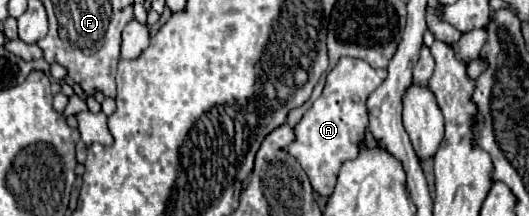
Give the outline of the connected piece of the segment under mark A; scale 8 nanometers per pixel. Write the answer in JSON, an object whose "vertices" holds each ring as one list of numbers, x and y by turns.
{"vertices":[[342,58,326,78,322,96,312,104,304,118,296,124,296,140,286,148,300,166,306,170,312,188,324,196,330,196,336,184,340,164,354,158,364,146,364,130,368,128,366,98,386,80,386,70,372,68,364,60]]}

